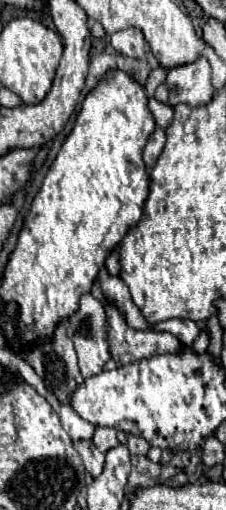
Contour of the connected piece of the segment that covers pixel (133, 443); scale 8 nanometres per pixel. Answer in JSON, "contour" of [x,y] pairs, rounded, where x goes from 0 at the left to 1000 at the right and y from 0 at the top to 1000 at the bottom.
{"contour":[[[597,853],[562,857],[562,876],[580,892],[650,892],[659,884],[659,869],[633,857],[597,857]]]}

